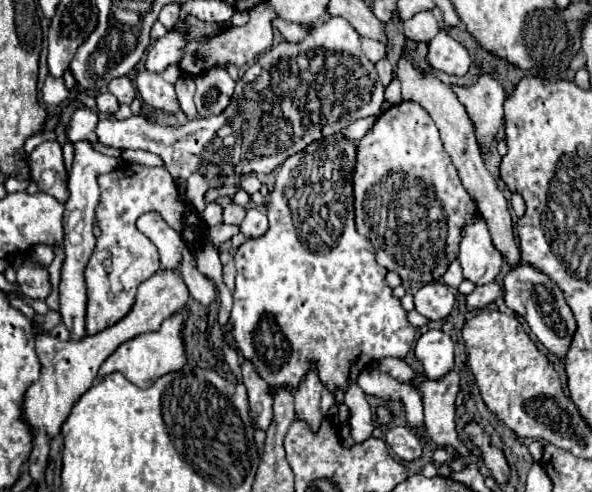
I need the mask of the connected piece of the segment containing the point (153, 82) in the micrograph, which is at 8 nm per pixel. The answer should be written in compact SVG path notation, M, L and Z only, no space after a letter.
M141 68L137 72L135 84L137 84L137 92L139 92L141 100L147 106L151 106L159 112L167 112L167 114L173 114L179 110L179 102L177 102L173 84L169 84L161 74Z

